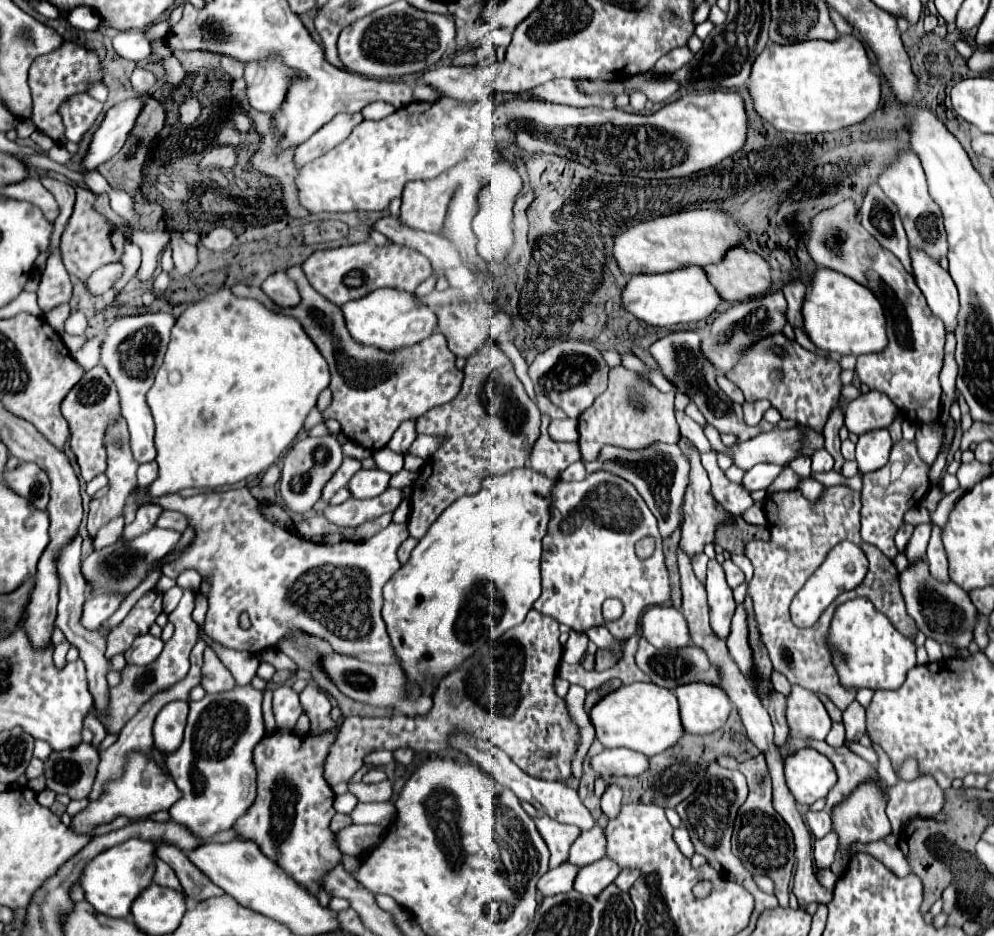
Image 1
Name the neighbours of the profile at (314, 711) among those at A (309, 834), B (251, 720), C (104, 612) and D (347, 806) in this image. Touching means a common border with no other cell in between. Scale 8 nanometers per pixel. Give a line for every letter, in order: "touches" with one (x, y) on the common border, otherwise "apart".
A: touches (321, 735)
B: apart
C: apart
D: apart

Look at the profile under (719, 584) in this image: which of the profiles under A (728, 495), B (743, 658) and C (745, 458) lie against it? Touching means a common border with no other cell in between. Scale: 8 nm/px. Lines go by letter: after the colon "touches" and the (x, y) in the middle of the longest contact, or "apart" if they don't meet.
A: apart
B: touches (731, 622)
C: apart

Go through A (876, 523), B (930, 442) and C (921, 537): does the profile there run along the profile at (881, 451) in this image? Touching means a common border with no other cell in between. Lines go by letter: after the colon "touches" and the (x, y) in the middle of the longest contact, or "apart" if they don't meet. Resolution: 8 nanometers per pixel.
A: touches (884, 465)
B: apart
C: apart

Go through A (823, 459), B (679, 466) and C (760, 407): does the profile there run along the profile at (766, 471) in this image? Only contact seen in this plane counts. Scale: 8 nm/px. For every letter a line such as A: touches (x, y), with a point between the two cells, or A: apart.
A: apart
B: apart
C: apart

